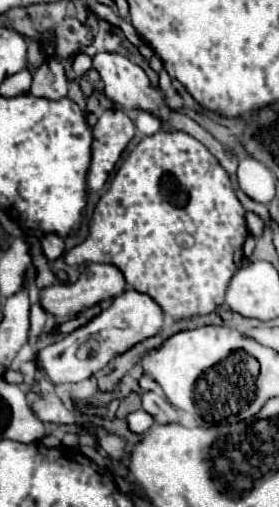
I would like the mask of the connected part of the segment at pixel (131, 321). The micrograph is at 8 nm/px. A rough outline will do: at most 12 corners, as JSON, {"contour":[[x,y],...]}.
{"contour":[[128,288],[86,326],[42,348],[54,384],[82,382],[162,328]]}

